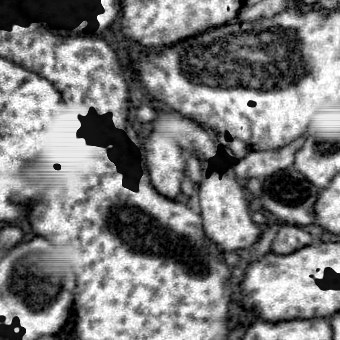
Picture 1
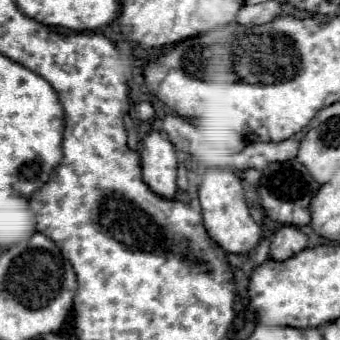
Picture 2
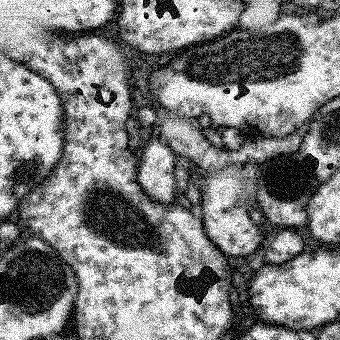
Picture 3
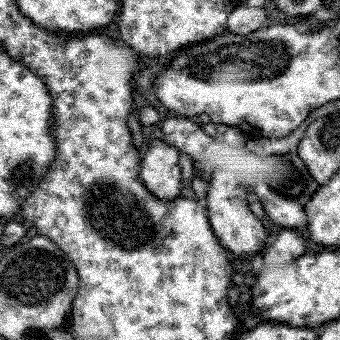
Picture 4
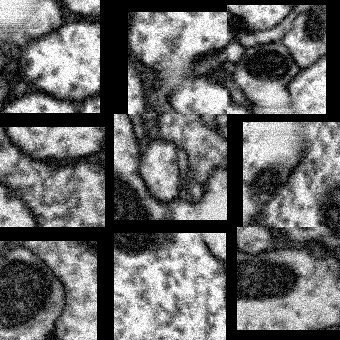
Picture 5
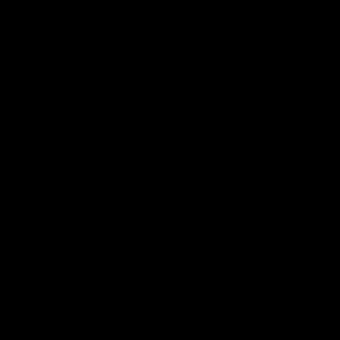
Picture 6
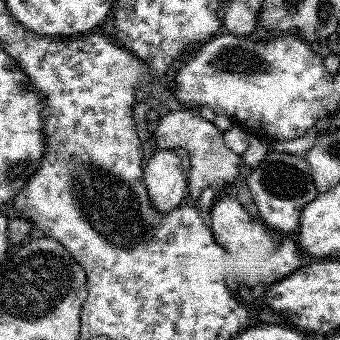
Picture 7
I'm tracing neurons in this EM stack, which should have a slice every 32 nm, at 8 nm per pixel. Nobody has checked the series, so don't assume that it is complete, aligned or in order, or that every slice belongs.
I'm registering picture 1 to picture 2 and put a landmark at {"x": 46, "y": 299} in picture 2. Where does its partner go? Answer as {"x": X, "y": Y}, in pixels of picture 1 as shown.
{"x": 47, "y": 302}

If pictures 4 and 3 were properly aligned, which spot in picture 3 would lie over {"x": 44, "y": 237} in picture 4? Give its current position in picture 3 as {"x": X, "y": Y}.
{"x": 39, "y": 238}

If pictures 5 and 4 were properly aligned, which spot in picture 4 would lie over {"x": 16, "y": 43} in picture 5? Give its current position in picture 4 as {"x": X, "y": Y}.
{"x": 252, "y": 274}

